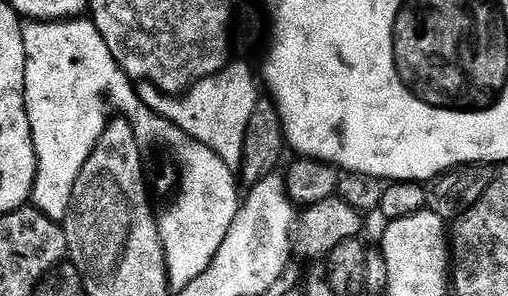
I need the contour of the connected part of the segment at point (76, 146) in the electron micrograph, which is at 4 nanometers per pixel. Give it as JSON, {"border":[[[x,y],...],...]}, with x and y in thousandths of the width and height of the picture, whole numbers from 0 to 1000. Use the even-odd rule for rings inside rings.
{"border":[[[179,64],[130,71],[63,71],[45,88],[47,105],[47,331],[43,351],[71,500],[71,615],[63,622],[61,689],[104,740],[124,736],[130,716],[130,645],[154,605],[169,537],[185,510],[195,463],[217,412],[211,314],[262,311],[262,277],[236,233],[236,216],[217,186],[209,132]]]}

